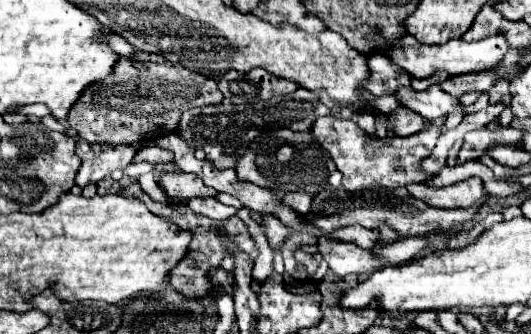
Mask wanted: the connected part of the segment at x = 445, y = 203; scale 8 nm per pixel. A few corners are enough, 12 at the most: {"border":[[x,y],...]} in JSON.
{"border":[[477,176],[407,190],[437,208],[469,208],[485,194]]}

